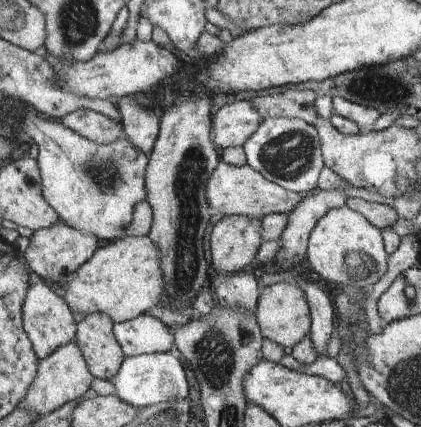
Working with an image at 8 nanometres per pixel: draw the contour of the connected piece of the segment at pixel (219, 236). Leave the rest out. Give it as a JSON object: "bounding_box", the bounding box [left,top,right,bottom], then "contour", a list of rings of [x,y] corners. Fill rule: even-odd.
{"bounding_box":[209,215,262,274],"contour":[[[226,215],[209,234],[212,266],[222,274],[239,273],[252,264],[262,237],[262,220],[244,215]]]}

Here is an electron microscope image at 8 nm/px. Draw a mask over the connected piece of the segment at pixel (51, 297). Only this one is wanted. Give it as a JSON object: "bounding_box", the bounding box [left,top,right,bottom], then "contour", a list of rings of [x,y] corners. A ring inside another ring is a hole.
{"bounding_box":[23,276,76,360],"contour":[[[38,276],[32,280],[31,290],[23,306],[23,329],[34,344],[40,360],[50,357],[60,346],[67,345],[76,334],[76,322],[70,306],[60,296],[56,296]]]}

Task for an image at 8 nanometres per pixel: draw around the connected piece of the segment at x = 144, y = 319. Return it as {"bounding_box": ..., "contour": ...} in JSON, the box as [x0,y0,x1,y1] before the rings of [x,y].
{"bounding_box":[114,313,174,357],"contour":[[[148,313],[141,314],[131,321],[115,323],[114,333],[120,346],[123,347],[123,353],[126,357],[168,352],[170,348],[172,348],[172,344],[174,344],[174,336],[172,336],[172,332],[166,328],[166,324],[160,322],[160,319]]]}

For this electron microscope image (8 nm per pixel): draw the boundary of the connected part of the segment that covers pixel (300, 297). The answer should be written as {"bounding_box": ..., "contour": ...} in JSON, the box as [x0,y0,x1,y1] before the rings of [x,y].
{"bounding_box":[255,282,311,348],"contour":[[[279,282],[264,288],[255,312],[263,338],[286,348],[296,346],[311,332],[311,310],[303,288],[290,282]]]}

